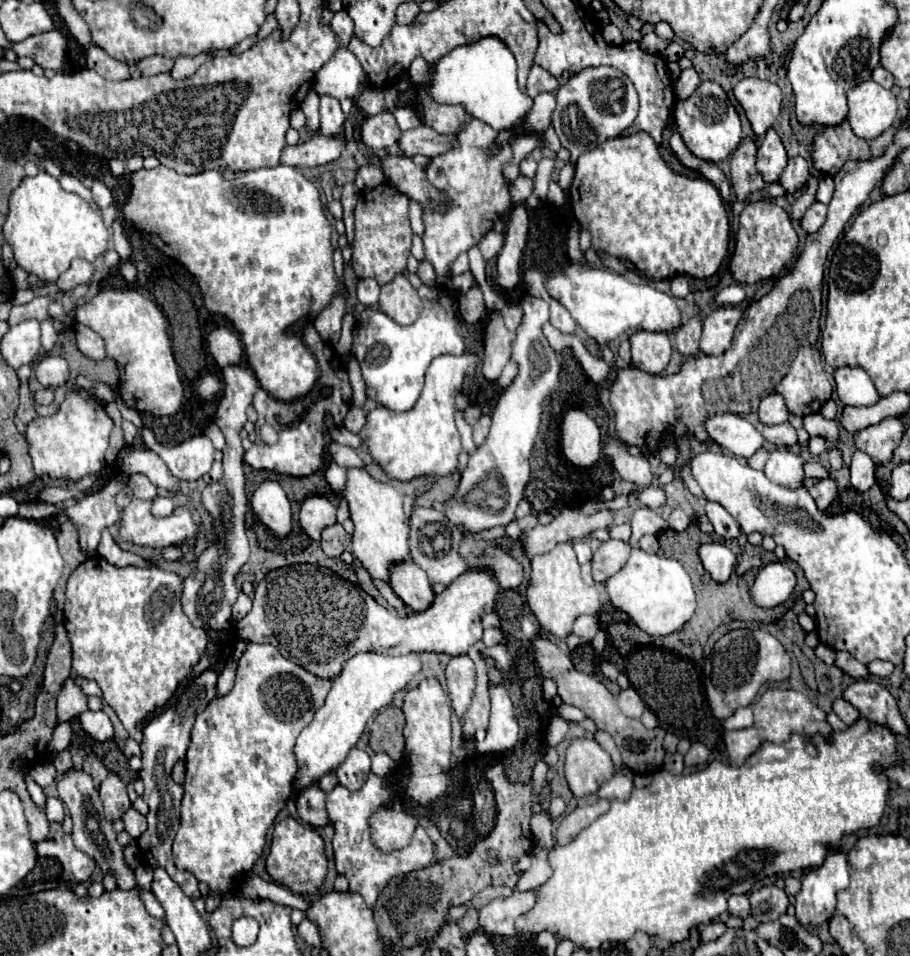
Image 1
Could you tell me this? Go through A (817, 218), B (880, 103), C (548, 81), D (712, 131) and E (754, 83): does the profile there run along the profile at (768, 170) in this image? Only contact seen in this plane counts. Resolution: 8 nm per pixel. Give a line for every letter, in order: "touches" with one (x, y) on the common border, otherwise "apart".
A: apart
B: apart
C: apart
D: apart
E: touches (766, 132)

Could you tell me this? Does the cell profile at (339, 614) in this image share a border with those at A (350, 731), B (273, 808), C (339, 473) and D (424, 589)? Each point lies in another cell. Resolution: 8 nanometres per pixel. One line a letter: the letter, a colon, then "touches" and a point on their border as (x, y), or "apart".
A: touches (373, 652)
B: touches (289, 660)
C: apart
D: touches (427, 607)

